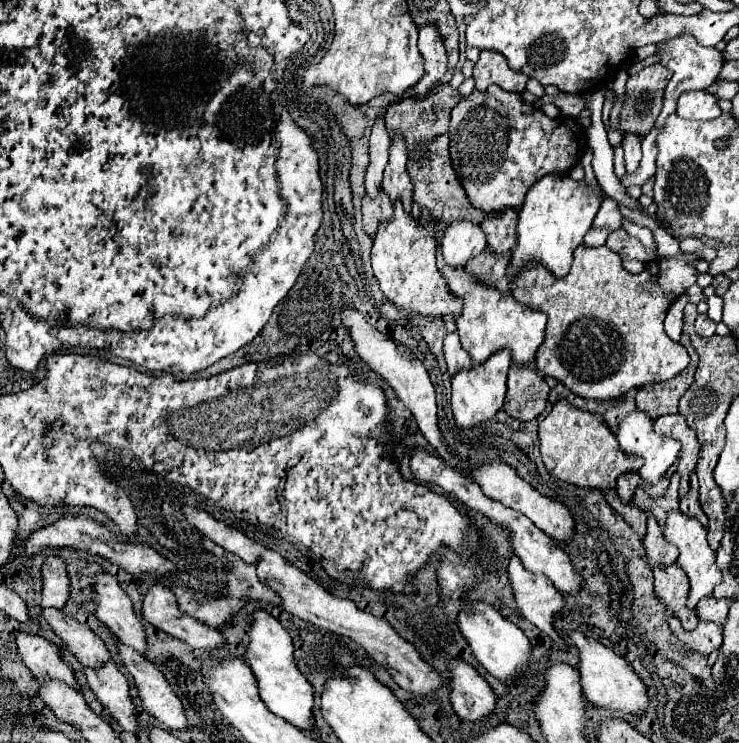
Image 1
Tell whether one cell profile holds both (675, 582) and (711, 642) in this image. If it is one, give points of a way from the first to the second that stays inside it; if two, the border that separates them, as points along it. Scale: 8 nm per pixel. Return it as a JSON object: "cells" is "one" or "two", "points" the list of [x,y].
{"cells":"two","points":[[669,615],[679,619],[685,631],[693,631],[700,620]]}

